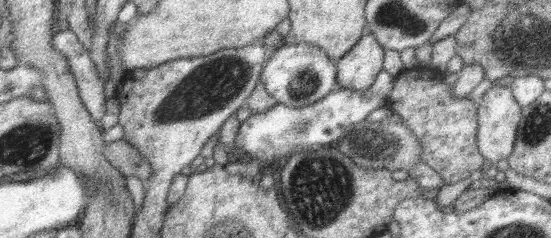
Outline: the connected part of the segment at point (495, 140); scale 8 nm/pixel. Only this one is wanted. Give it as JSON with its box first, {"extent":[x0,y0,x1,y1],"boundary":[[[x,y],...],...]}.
{"extent":[477,82,521,164],"boundary":[[[493,82],[493,86],[477,102],[477,124],[479,124],[477,126],[477,146],[479,146],[481,160],[489,160],[493,164],[497,164],[499,160],[507,160],[507,156],[515,148],[519,120],[521,120],[521,106],[517,104],[517,100],[513,100],[511,88],[505,88]]]}

